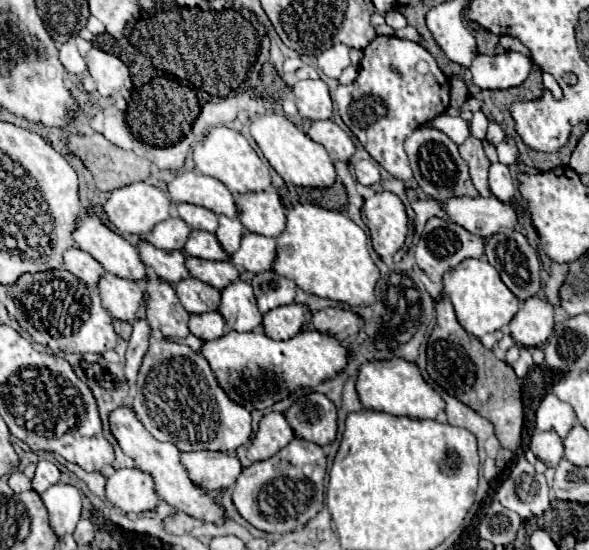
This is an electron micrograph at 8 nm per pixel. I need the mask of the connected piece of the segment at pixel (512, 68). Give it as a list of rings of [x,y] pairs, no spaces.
[[[506,51],[502,55],[476,55],[470,71],[480,89],[510,89],[528,77],[530,67],[532,61],[526,55]]]

